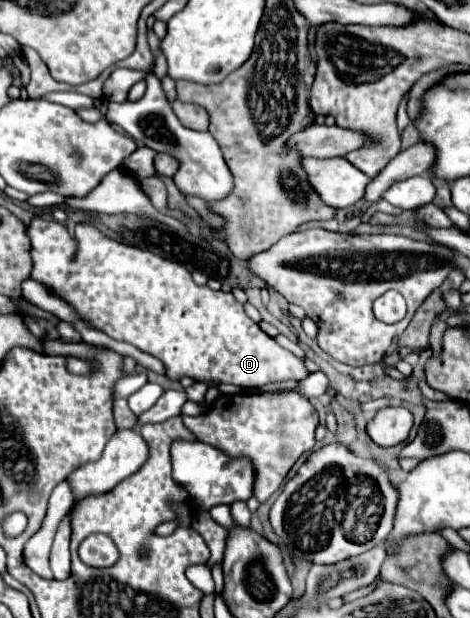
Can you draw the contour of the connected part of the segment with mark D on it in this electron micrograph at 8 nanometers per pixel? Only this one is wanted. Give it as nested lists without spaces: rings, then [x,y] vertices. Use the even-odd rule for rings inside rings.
[[[34,219],[28,225],[28,235],[32,241],[30,255],[34,261],[32,279],[68,301],[88,325],[104,331],[116,341],[132,343],[140,351],[160,359],[172,381],[192,377],[210,385],[232,383],[242,389],[256,389],[270,381],[302,379],[308,375],[304,361],[262,333],[258,323],[254,323],[244,313],[244,307],[234,299],[232,293],[212,291],[206,285],[196,285],[190,277],[190,271],[180,263],[162,259],[150,251],[126,243],[112,241],[94,225],[76,225],[74,235],[70,235],[68,229],[58,221]]]

